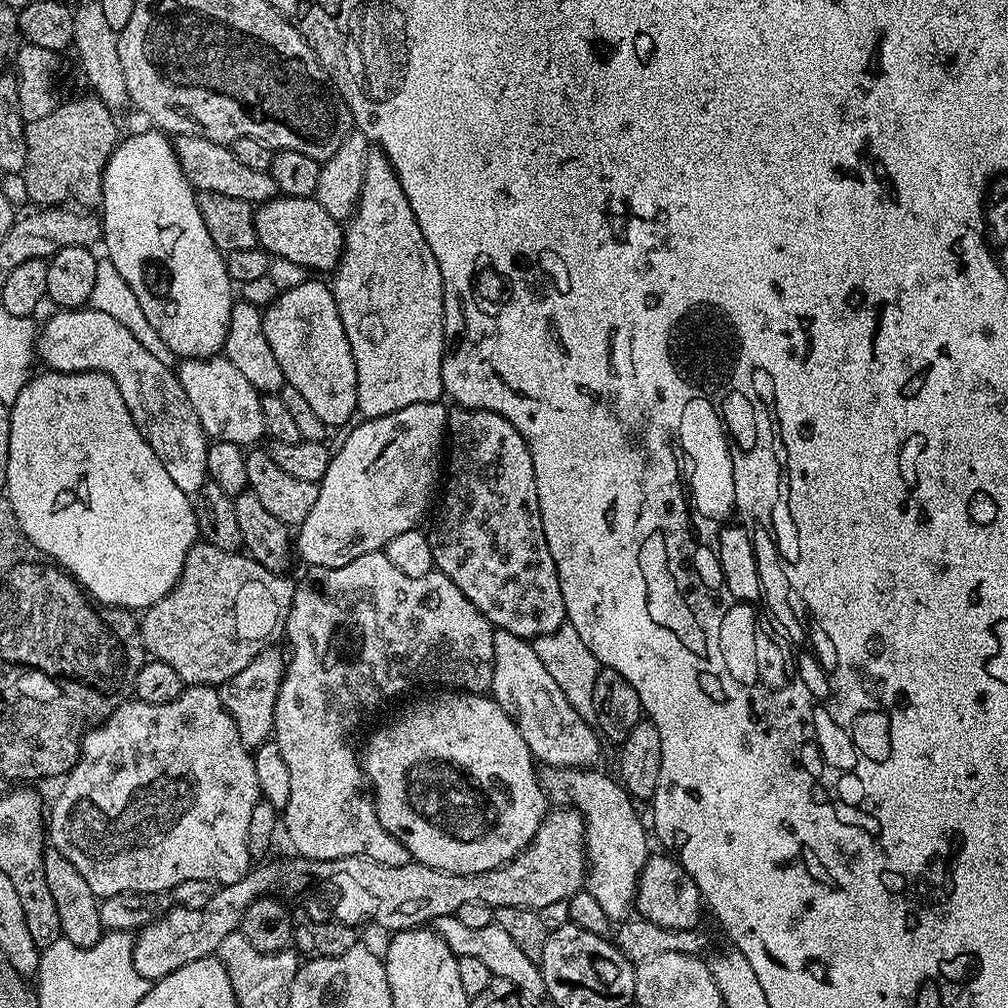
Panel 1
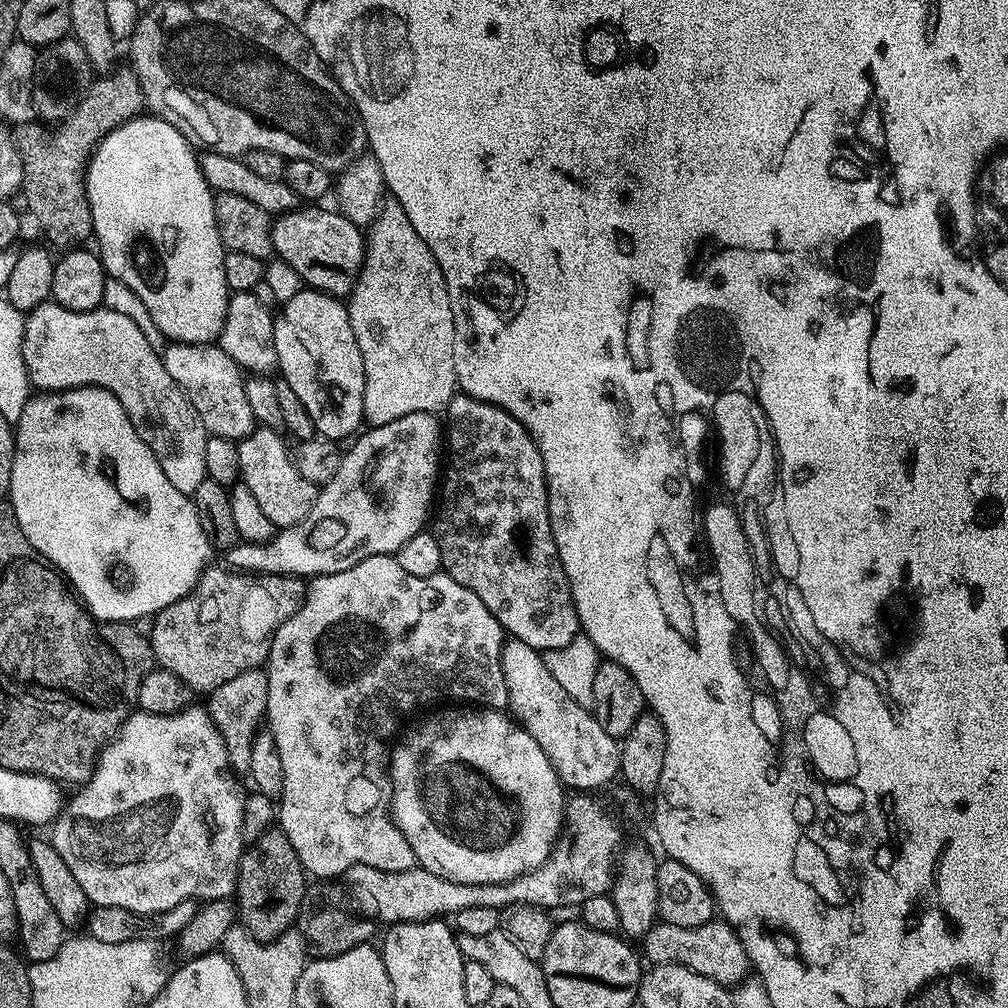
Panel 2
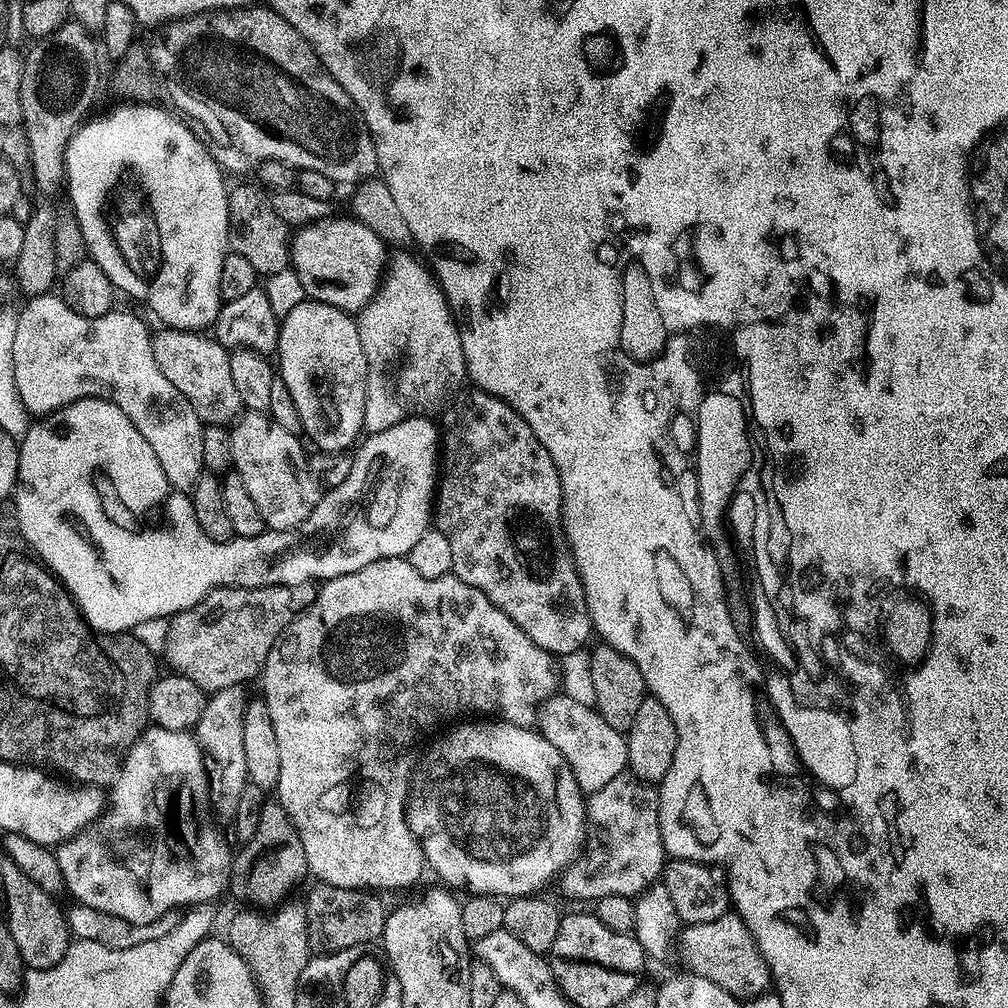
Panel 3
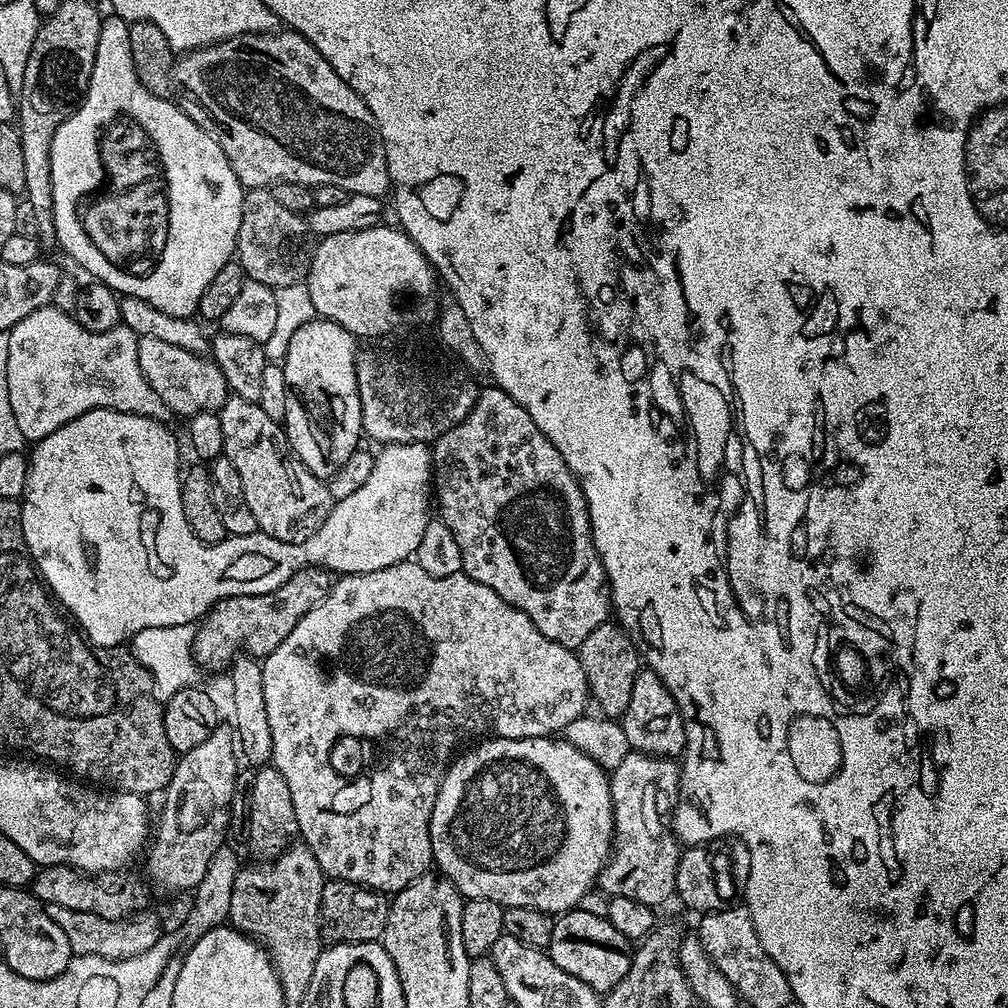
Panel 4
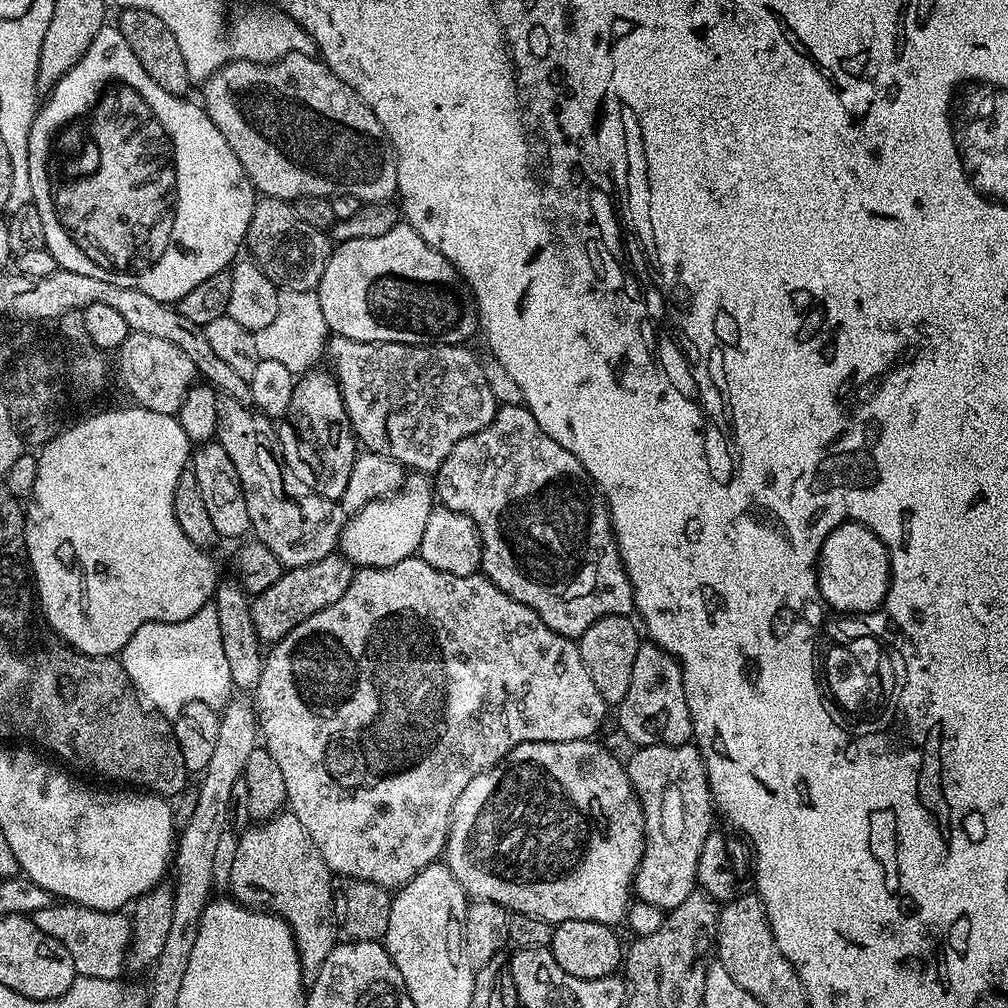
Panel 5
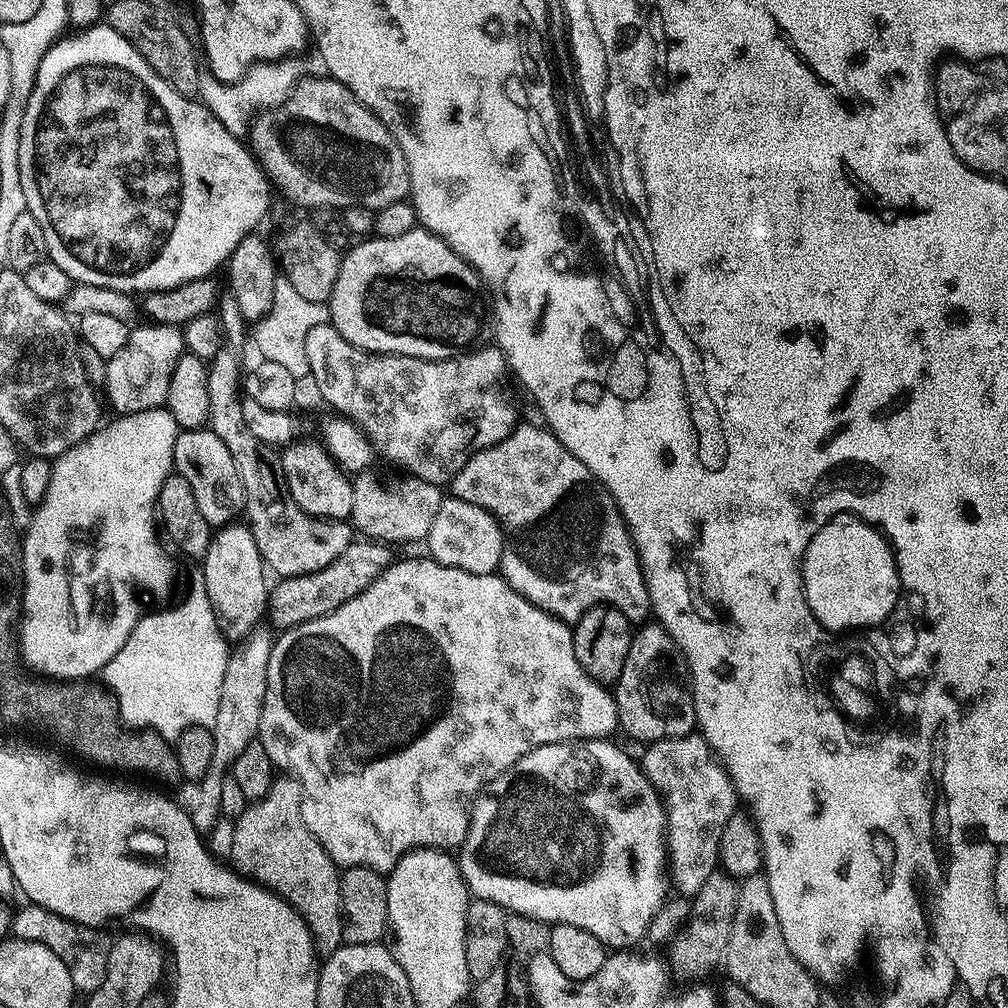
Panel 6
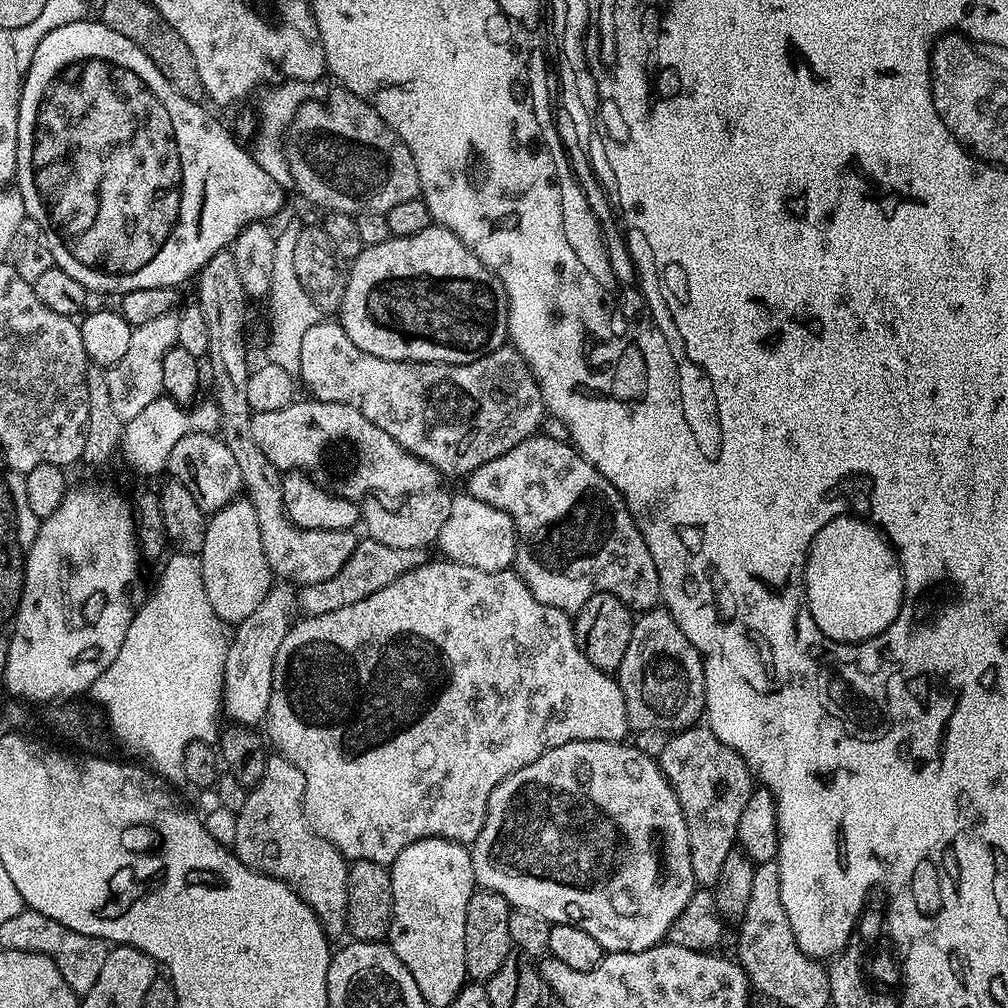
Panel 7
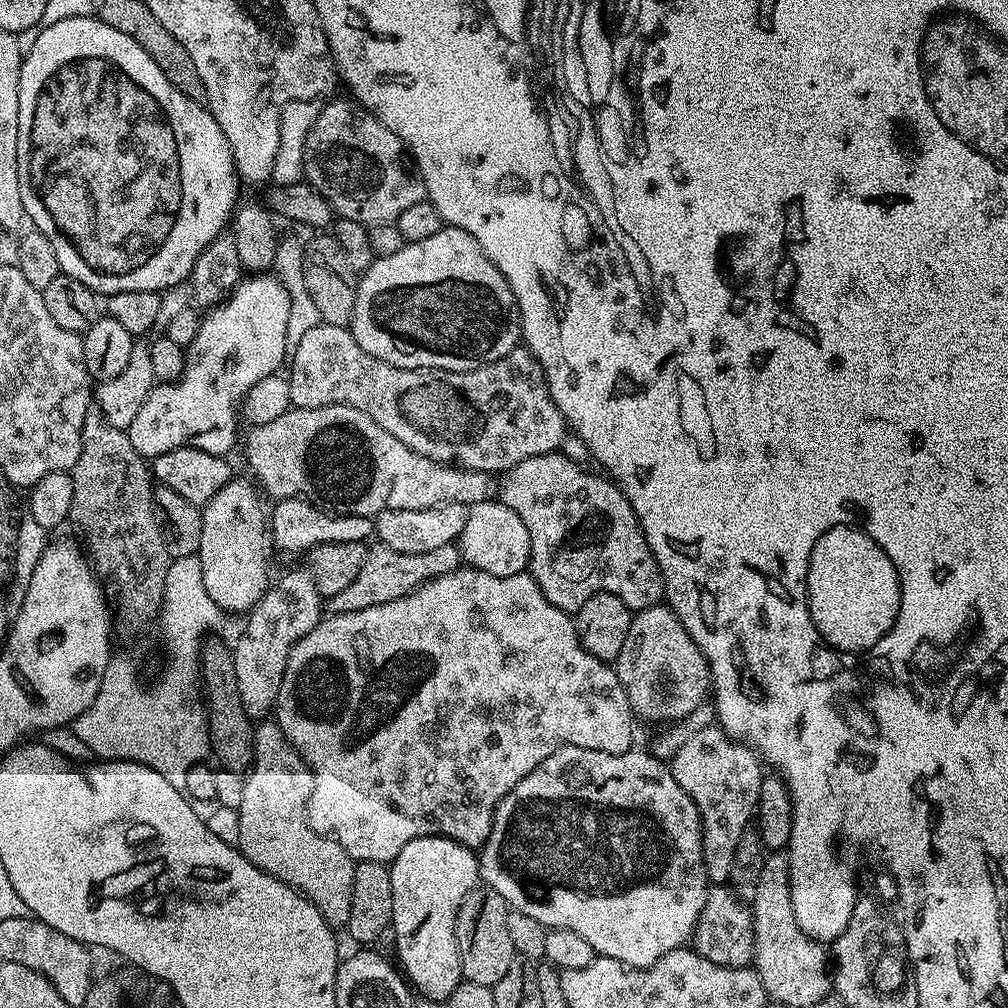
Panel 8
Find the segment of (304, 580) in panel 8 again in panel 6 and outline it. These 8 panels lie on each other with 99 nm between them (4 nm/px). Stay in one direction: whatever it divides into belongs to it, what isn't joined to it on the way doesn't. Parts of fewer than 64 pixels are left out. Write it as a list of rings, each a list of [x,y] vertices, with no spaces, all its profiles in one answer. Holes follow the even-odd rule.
[[[258,630],[251,634],[239,645],[238,652],[233,651],[229,655],[226,674],[223,676],[222,694],[219,695],[218,713],[211,727],[214,753],[210,770],[199,781],[200,797],[196,800],[196,809],[191,809],[190,812],[194,826],[201,834],[211,833],[216,821],[221,819],[222,782],[229,775],[234,761],[259,735],[262,702],[266,692],[266,670],[269,668],[272,645],[271,637],[266,637],[262,632]]]

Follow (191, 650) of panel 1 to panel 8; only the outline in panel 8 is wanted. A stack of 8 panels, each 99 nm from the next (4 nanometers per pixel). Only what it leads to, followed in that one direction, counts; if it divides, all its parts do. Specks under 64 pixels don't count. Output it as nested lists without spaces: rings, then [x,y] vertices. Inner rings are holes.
[[[455,543],[438,546],[438,550],[426,550],[426,554],[402,554],[385,544],[373,544],[373,548],[369,547],[365,551],[362,570],[354,574],[354,582],[350,582],[346,590],[338,590],[338,594],[327,597],[326,608],[329,613],[366,610],[366,606],[382,606],[382,602],[394,602],[421,588],[427,580],[456,571],[462,564],[460,549]]]

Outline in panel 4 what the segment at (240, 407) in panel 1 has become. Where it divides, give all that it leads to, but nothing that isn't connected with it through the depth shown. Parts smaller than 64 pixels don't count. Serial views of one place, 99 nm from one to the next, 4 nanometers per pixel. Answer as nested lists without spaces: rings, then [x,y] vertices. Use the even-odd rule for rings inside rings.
[[[139,337],[138,366],[146,382],[150,382],[154,394],[158,394],[158,398],[162,398],[168,407],[169,413],[176,415],[177,412],[181,418],[199,412],[219,413],[220,407],[229,398],[226,378],[219,366],[203,355],[182,350],[182,346],[170,346],[170,342],[161,342],[159,338]]]

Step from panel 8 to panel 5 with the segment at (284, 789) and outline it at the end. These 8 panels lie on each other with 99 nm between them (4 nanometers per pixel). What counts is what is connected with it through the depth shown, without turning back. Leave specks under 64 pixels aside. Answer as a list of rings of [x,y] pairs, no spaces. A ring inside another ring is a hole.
[[[281,810],[252,827],[256,828],[241,831],[238,836],[240,845],[234,850],[234,866],[226,881],[227,887],[232,887],[231,899],[246,908],[267,910],[288,923],[292,937],[296,939],[304,979],[311,982],[318,970],[322,970],[322,962],[326,962],[330,950],[338,943],[338,924],[334,919],[334,874],[326,866],[322,854],[318,854],[318,846],[314,846],[310,834],[306,834],[306,826],[298,822],[291,810]]]

